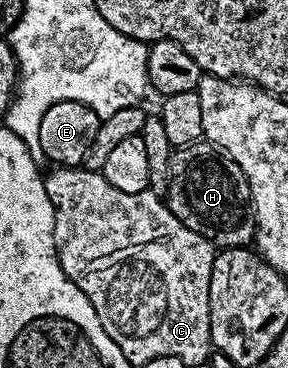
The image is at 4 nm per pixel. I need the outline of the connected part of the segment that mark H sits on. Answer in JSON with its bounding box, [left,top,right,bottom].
[167,139,257,249]

